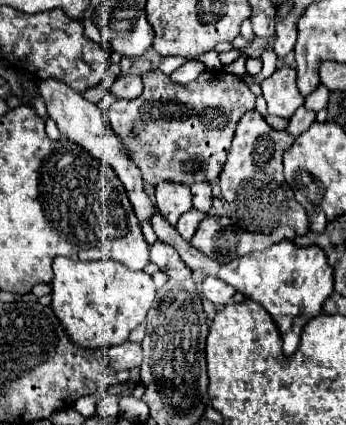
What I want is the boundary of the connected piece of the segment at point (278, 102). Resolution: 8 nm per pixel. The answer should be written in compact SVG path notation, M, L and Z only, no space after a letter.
M283 66L275 70L269 78L261 82L263 96L267 100L269 114L291 118L299 106L305 104L305 96L301 96L295 80L295 70Z

